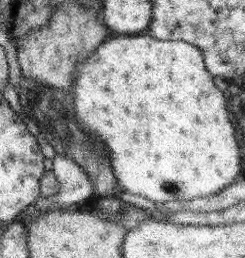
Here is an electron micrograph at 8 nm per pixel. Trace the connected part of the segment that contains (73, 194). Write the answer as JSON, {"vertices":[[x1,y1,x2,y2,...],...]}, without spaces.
{"vertices":[[55,155,52,159,52,173,60,182,60,189,55,196,47,196,40,199,42,202,33,204,39,216,49,210,76,209,80,202,95,198,92,182,74,160,63,155]]}

